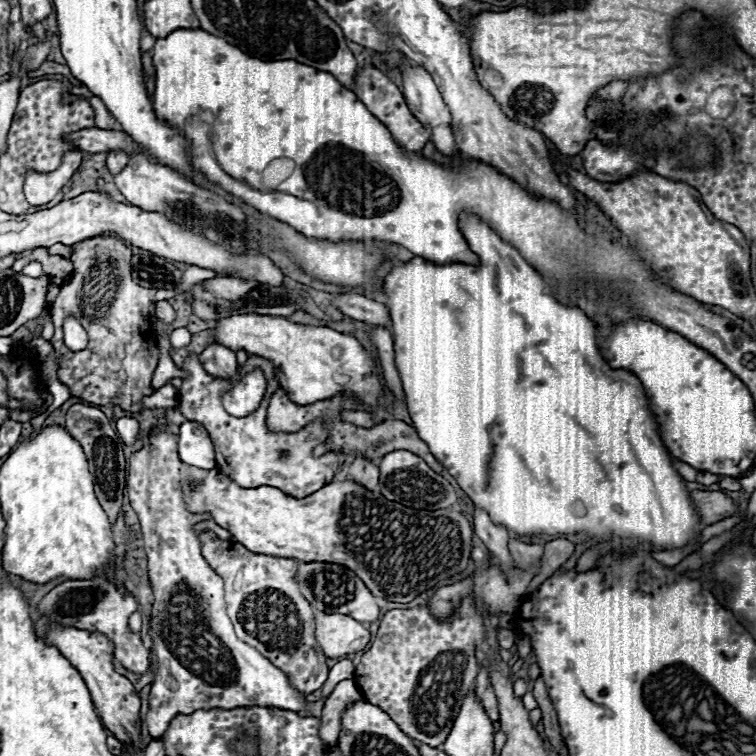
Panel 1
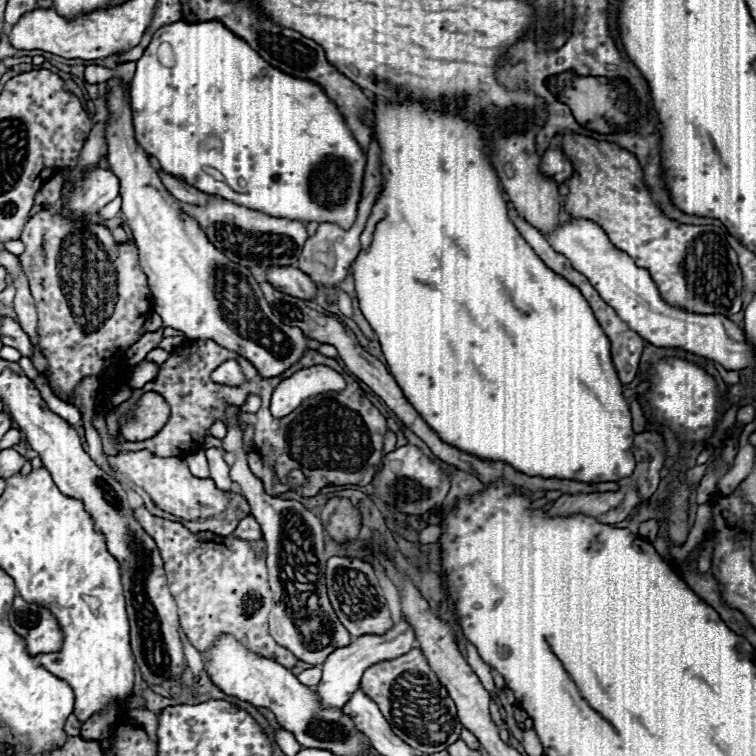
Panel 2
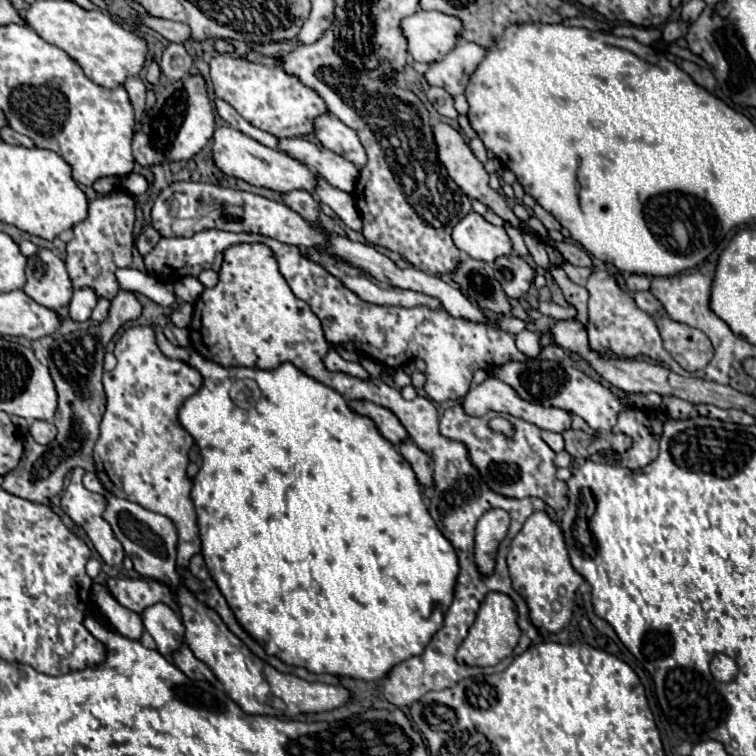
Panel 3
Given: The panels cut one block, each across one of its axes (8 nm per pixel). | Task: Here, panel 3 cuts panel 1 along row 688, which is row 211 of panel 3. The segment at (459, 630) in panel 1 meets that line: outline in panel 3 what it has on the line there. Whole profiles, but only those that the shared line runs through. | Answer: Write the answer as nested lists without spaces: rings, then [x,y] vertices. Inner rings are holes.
[[[328,30],[318,42],[314,44],[300,44],[296,50],[288,56],[284,56],[282,68],[286,72],[292,72],[294,76],[300,76],[304,84],[310,88],[316,88],[320,96],[324,96],[324,102],[328,104],[328,110],[340,118],[346,126],[354,128],[362,146],[368,154],[368,164],[360,170],[358,184],[352,192],[354,204],[364,220],[364,238],[368,244],[384,246],[396,254],[400,254],[404,260],[408,260],[414,268],[426,272],[426,274],[454,274],[456,266],[460,264],[462,256],[460,250],[452,244],[452,228],[472,210],[470,198],[454,184],[454,180],[448,176],[446,168],[438,160],[436,142],[432,134],[432,118],[426,110],[426,106],[420,102],[420,98],[404,88],[392,70],[388,60],[382,60],[372,70],[356,72],[334,48],[336,38]]]

